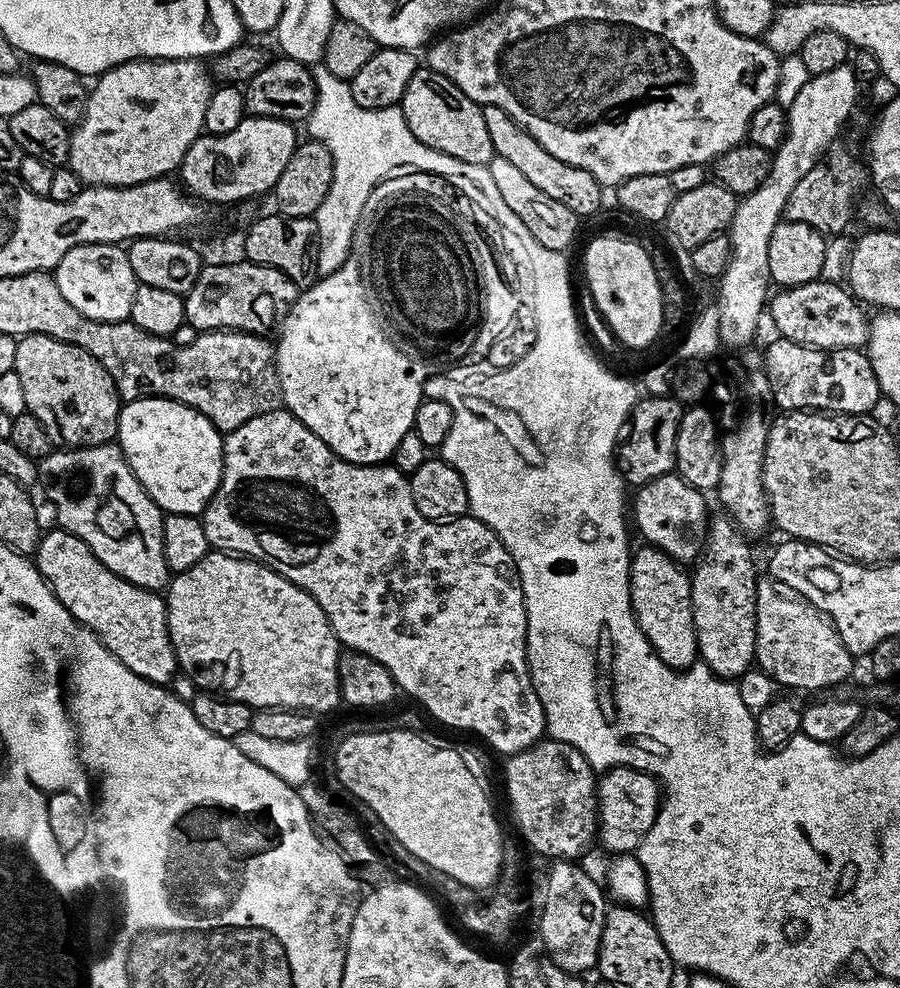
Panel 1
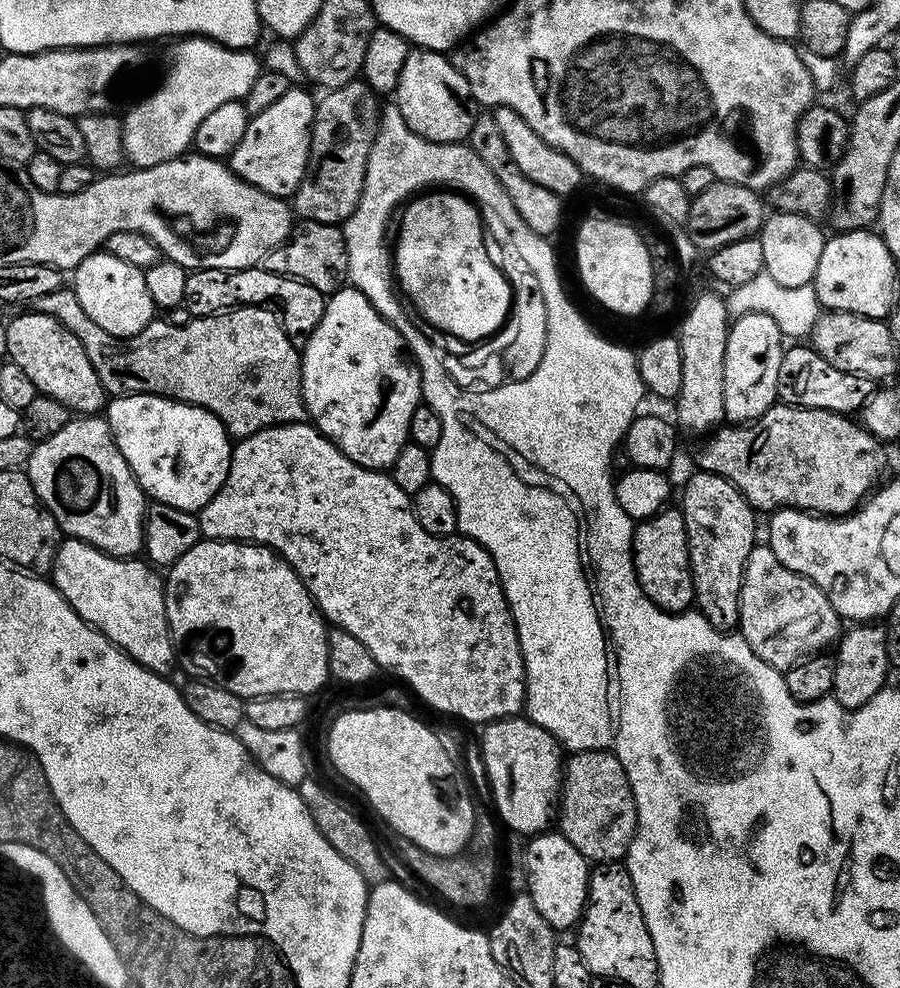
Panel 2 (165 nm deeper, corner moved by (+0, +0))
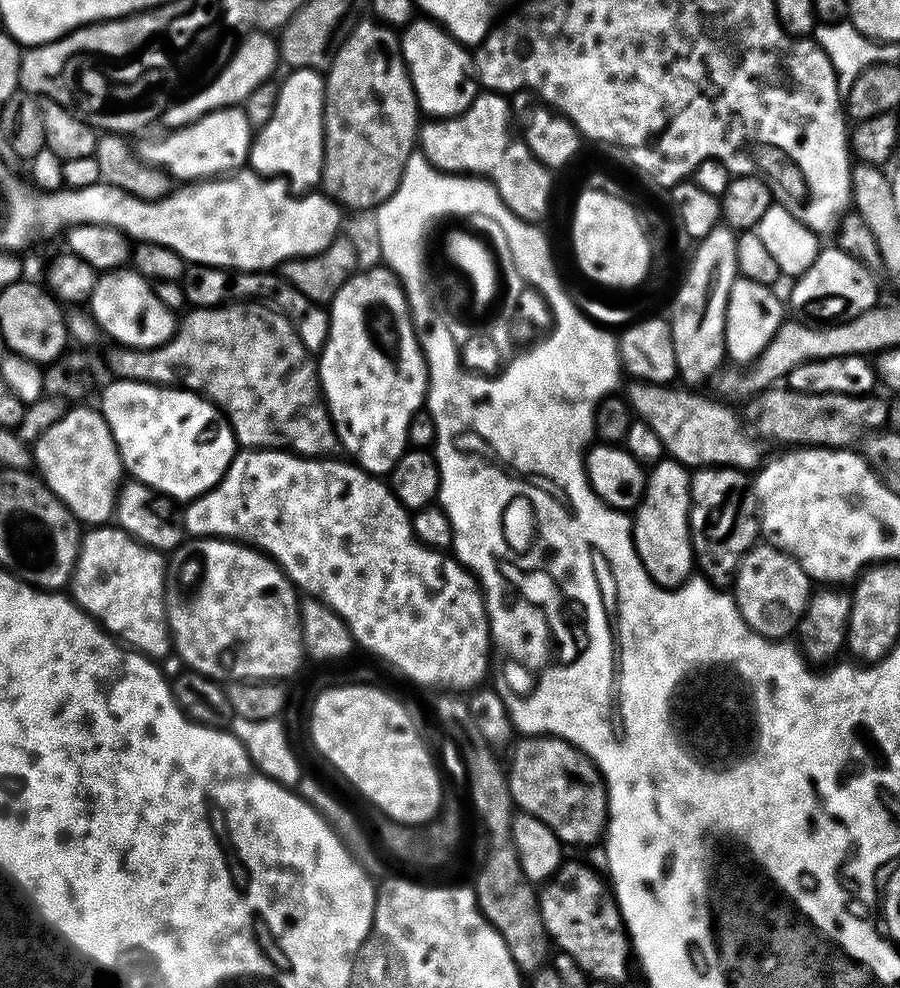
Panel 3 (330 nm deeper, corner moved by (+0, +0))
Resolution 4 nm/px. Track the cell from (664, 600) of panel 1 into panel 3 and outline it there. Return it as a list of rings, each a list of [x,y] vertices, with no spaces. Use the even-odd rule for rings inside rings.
[[[662,458],[651,465],[644,482],[644,493],[632,516],[632,541],[640,565],[650,578],[663,588],[679,588],[694,572],[692,535],[688,525],[690,498],[689,469],[671,458]]]

